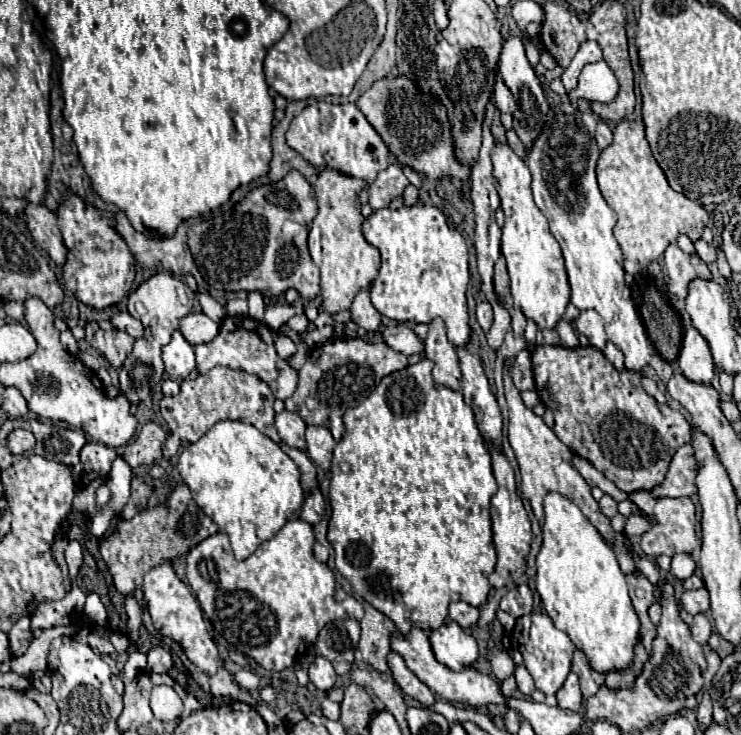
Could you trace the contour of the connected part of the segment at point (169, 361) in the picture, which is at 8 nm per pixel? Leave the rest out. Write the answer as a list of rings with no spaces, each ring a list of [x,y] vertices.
[[[176,330],[170,338],[170,342],[164,346],[164,364],[166,364],[166,372],[174,378],[174,380],[184,380],[188,378],[194,368],[194,348],[186,342],[186,338]]]

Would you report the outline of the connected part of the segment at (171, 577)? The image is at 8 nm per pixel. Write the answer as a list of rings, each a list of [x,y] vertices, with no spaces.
[[[160,562],[152,570],[148,570],[146,576],[144,576],[142,592],[144,592],[144,600],[146,600],[146,606],[148,606],[148,612],[152,616],[154,628],[162,636],[172,638],[174,642],[178,642],[182,646],[182,650],[186,652],[188,660],[198,670],[202,670],[208,676],[214,676],[216,670],[222,666],[222,658],[220,658],[218,648],[216,648],[216,644],[214,644],[214,640],[212,640],[212,636],[210,636],[210,632],[208,632],[208,628],[204,624],[200,604],[192,596],[190,588],[176,576],[172,564],[170,562]]]

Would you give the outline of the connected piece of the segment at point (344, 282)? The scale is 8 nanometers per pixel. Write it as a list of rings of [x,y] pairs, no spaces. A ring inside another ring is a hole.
[[[324,168],[316,182],[314,194],[318,200],[318,214],[312,220],[308,248],[314,264],[320,268],[320,286],[322,286],[322,310],[324,312],[340,312],[348,310],[356,292],[370,286],[370,282],[378,276],[380,270],[380,252],[370,246],[362,236],[364,216],[360,214],[358,194],[364,188],[364,180],[350,178],[346,174],[338,174],[338,170]]]

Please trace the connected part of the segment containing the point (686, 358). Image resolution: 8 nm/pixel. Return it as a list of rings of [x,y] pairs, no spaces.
[[[684,318],[684,338],[678,364],[682,374],[694,382],[710,384],[714,378],[714,362],[710,346],[688,318]]]

